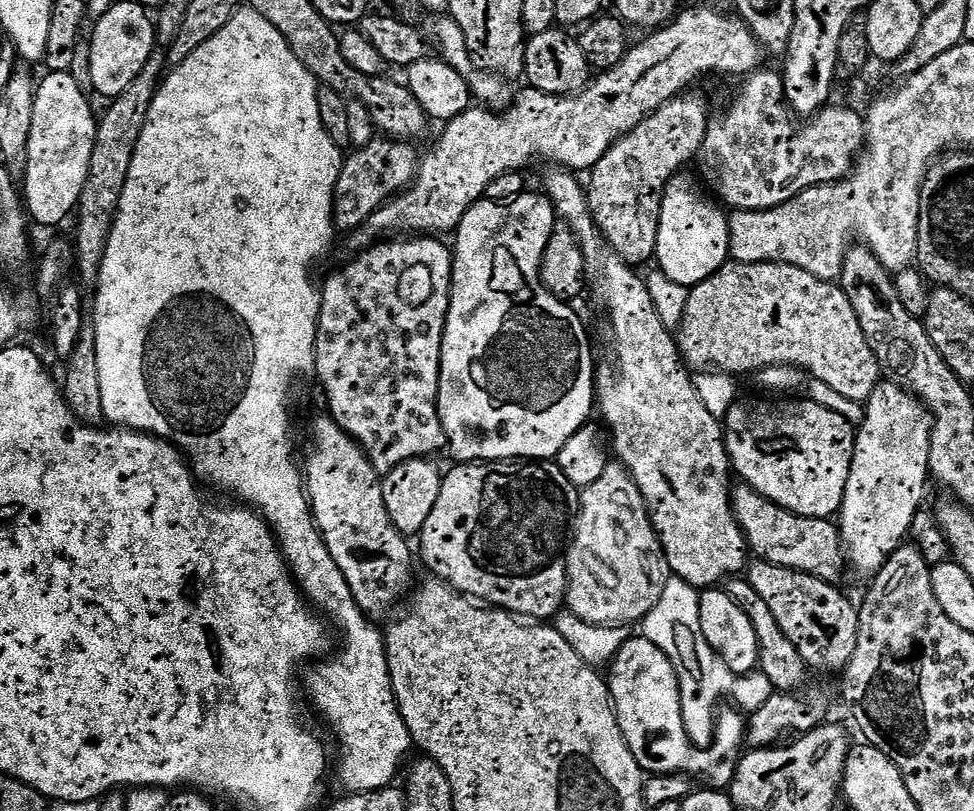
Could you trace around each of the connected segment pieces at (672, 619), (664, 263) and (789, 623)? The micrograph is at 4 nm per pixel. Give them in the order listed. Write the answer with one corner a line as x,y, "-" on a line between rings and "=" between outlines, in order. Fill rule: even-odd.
674,578
664,592
656,611
646,614
642,621
643,639
654,642
666,658
670,658
679,682
679,700
682,704
683,725
690,736
713,735
714,715
717,713
721,696
741,711
751,714
770,699
775,688
769,678
759,670
747,673
730,671
703,637
699,621
699,600
701,593
687,584
687,579
-
720,699
720,700
719,700
=
690,174
673,176
660,196
660,216
655,222
655,267
671,282
689,290
710,278
730,260
729,219
725,209
707,191
704,193
700,188
703,188
701,181
694,179
=
753,559
747,565
746,579
750,586
754,586
754,590
758,590
758,595
766,602
766,606
770,606
770,614
774,614
774,622
778,622
778,626
782,626
782,634
786,634
786,638
794,642
794,650
802,654
809,669
821,668
824,672
832,672
836,664
837,669
840,670
848,667
858,638
860,617
854,604
852,608
851,602
839,592
836,584
828,584
825,580
819,580
805,572
795,572
758,559

